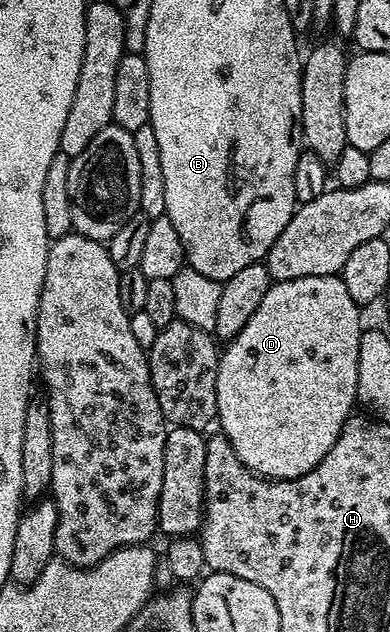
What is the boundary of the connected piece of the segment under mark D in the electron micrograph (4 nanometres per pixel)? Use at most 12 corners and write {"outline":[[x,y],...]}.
{"outline":[[272,283],[222,349],[217,424],[301,478],[357,408],[360,305]]}

